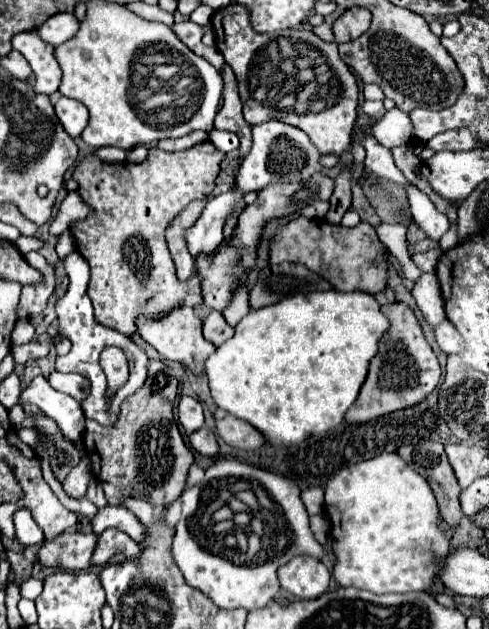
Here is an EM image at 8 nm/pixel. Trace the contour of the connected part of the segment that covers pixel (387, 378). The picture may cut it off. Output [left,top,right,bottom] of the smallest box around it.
[345,303,441,423]

